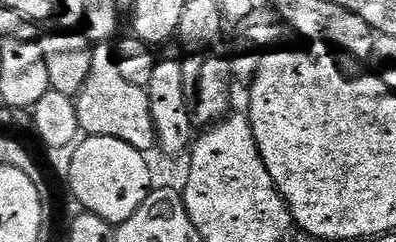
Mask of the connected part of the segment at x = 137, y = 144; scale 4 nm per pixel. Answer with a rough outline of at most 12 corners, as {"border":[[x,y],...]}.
{"border":[[94,45],[75,96],[80,129],[149,152],[157,146],[146,87]]}

